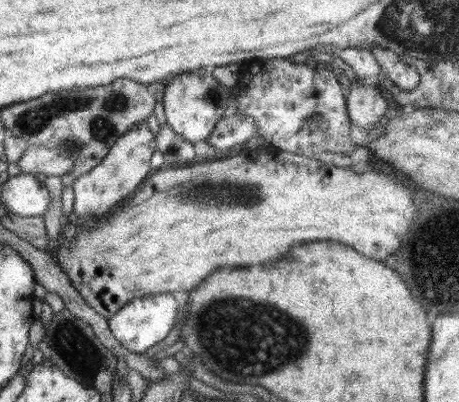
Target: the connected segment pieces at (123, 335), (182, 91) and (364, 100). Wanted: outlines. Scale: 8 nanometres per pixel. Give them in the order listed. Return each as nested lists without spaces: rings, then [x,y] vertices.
[[[161,293],[133,298],[108,322],[112,335],[122,346],[131,352],[144,354],[170,334],[170,330],[177,324],[177,318],[180,316],[181,308],[173,294]]]
[[[198,72],[180,73],[176,78],[169,82],[169,86],[163,94],[163,106],[168,126],[184,140],[191,143],[205,142],[210,136],[210,132],[214,130],[216,122],[224,117],[224,110],[230,100],[230,89],[226,88],[210,74],[206,72],[203,76]]]
[[[361,79],[352,83],[350,94],[346,96],[348,114],[353,126],[367,132],[380,123],[388,104],[377,86],[365,84]]]

